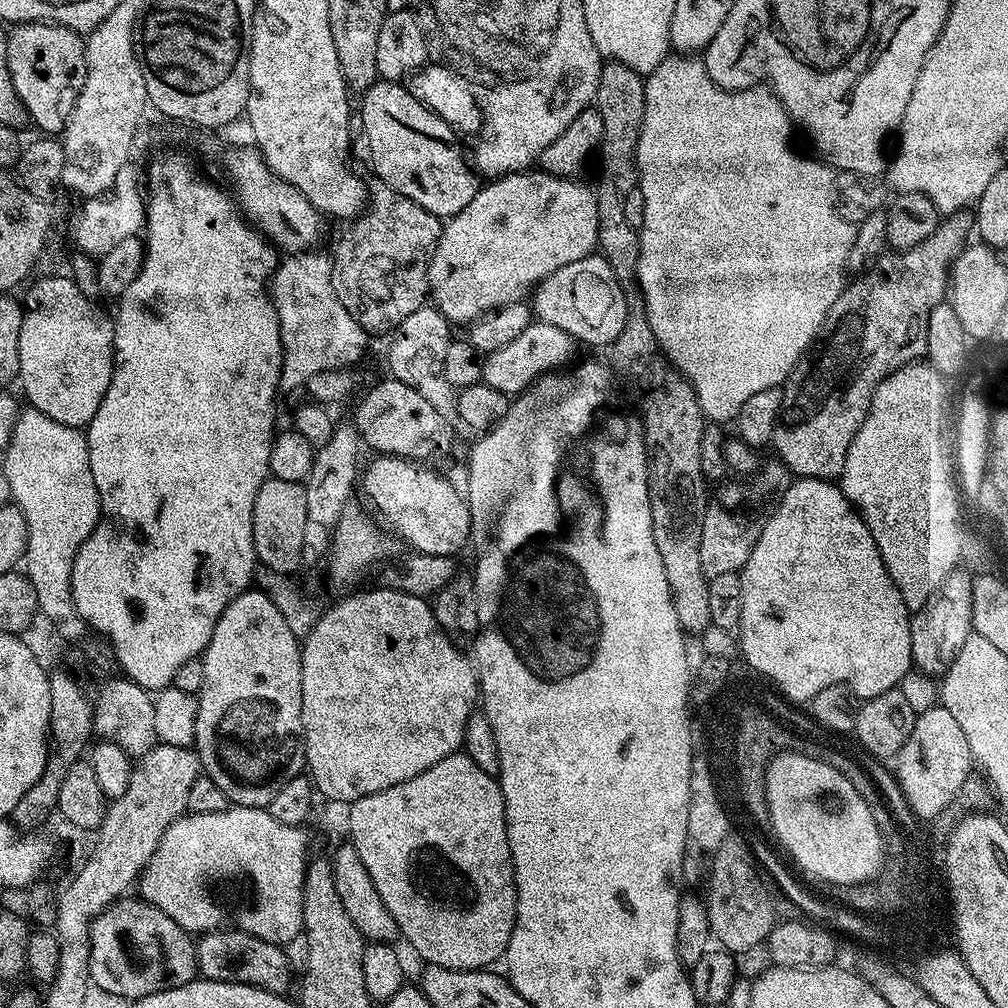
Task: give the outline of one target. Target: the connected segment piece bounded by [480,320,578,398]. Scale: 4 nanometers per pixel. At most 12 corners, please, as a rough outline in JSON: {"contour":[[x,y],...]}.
{"contour":[[536,320],[483,357],[480,379],[512,398],[575,361],[578,342]]}

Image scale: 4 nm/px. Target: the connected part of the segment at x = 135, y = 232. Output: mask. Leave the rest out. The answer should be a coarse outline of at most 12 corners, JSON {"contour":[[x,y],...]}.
{"contour":[[129,162],[72,220],[83,255],[141,235],[146,184]]}

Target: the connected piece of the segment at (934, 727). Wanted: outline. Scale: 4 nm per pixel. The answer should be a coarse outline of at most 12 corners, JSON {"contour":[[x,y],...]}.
{"contour":[[943,706],[917,715],[894,763],[913,814],[942,815],[974,772]]}

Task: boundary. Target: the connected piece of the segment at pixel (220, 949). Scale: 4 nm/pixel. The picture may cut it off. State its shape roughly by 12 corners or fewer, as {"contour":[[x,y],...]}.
{"contour":[[233,930],[195,941],[205,980],[279,996],[292,968],[279,944]]}

